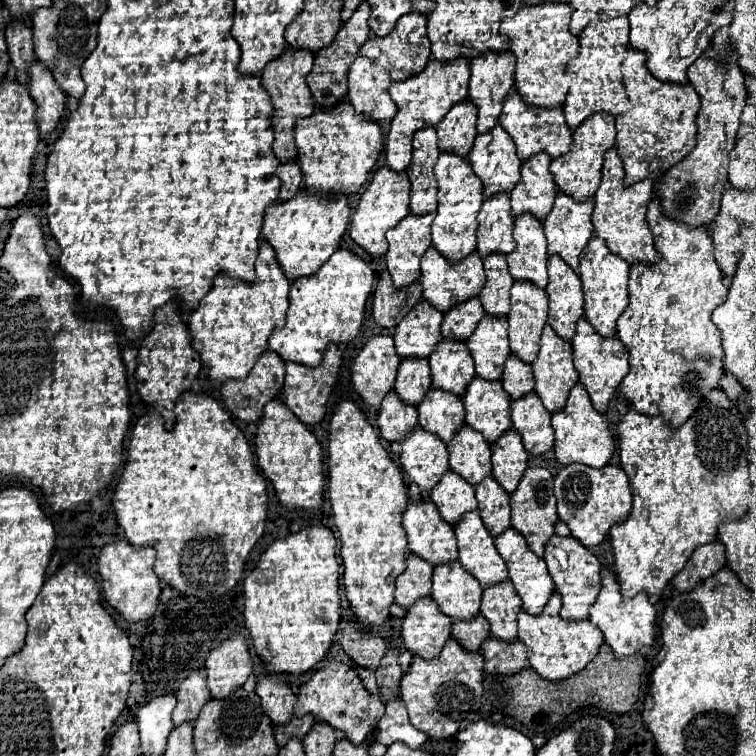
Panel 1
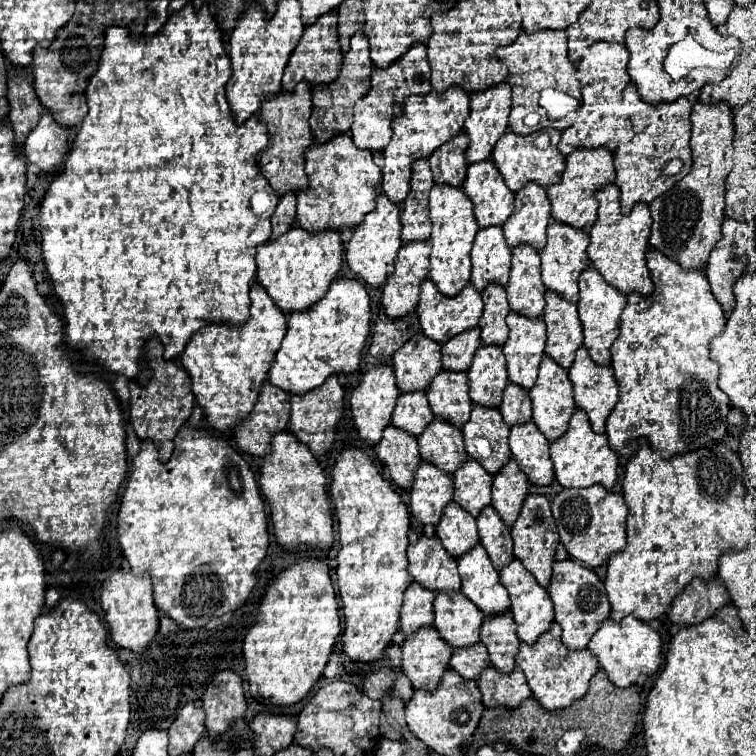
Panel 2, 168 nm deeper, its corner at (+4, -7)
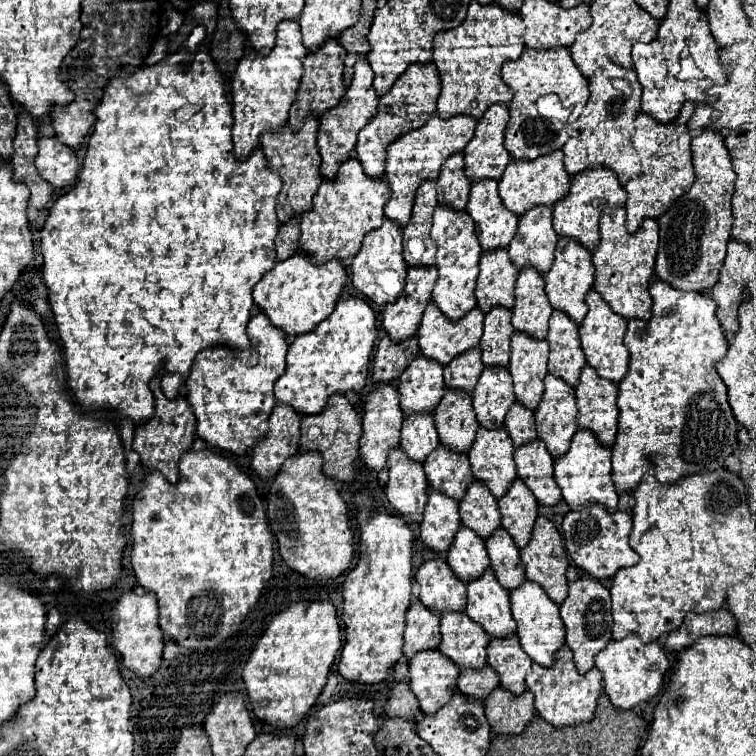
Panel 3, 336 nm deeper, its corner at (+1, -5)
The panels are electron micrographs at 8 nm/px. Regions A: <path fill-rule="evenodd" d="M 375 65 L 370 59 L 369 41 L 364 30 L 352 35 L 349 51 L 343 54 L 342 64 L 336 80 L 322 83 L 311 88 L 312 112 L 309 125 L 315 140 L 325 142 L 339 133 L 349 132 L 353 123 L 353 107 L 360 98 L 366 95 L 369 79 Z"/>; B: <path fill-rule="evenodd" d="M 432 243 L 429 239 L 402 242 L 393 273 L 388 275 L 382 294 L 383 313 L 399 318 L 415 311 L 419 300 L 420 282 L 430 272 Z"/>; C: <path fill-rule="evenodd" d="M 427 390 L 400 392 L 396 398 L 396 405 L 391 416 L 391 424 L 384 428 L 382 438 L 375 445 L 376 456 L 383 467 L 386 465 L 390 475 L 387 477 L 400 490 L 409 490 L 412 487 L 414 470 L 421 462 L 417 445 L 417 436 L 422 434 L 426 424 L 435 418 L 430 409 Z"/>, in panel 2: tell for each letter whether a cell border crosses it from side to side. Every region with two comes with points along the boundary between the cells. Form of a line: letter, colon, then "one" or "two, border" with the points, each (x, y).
A: one
B: one
C: two, border (391, 424), (393, 423), (403, 428), (409, 434), (416, 436)

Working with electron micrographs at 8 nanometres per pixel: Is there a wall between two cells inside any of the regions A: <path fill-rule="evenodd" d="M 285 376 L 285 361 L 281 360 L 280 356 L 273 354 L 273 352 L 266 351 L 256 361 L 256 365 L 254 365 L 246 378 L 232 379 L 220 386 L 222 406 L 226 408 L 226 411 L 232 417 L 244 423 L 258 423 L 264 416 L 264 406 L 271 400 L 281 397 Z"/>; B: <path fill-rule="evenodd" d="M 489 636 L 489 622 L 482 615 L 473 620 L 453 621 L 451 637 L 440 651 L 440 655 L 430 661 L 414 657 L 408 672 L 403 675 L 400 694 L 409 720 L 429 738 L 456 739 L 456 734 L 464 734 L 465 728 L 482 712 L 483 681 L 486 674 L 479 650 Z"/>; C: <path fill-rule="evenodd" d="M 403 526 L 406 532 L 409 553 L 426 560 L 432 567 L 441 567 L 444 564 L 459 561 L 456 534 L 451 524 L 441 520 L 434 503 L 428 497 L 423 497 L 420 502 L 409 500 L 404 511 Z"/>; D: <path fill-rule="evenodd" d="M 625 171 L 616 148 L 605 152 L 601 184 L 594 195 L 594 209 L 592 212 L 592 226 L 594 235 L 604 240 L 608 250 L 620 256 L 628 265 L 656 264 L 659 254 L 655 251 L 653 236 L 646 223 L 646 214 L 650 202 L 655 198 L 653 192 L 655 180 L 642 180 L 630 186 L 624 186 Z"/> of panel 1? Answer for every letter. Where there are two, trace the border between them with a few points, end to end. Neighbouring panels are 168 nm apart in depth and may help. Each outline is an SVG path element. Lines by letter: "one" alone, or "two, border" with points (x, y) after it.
A: one
B: two, border (451, 637), (468, 651), (478, 653)
C: one
D: one

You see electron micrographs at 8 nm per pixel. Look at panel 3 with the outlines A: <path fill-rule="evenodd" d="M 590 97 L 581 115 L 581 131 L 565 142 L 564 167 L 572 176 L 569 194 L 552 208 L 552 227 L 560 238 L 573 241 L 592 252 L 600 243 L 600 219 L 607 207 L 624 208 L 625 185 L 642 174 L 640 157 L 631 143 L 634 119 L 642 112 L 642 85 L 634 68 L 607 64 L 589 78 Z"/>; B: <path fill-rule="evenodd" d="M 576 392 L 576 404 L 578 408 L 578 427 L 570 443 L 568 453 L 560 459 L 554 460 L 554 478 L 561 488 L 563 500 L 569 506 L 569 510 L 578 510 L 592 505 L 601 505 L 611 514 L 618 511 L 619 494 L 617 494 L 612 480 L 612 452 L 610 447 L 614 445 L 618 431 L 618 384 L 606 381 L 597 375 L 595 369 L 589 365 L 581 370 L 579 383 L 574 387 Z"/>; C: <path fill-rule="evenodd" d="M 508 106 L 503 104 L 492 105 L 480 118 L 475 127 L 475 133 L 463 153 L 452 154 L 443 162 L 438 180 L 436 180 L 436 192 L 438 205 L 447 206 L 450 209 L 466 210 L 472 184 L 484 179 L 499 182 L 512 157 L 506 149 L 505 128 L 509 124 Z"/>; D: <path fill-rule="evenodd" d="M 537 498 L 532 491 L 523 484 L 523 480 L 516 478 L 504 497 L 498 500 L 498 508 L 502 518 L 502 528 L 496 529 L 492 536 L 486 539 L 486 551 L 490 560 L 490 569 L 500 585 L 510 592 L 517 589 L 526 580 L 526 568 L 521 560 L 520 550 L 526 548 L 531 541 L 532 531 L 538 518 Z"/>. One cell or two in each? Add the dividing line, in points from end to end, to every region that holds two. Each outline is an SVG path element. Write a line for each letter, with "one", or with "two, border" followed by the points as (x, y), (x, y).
A: two, border (572, 176), (586, 168), (595, 166), (606, 167), (614, 173), (623, 188)
B: two, border (579, 428), (589, 430), (602, 444), (609, 447)
C: two, border (462, 153), (462, 170), (471, 184)
D: two, border (502, 527), (511, 539), (520, 549)

